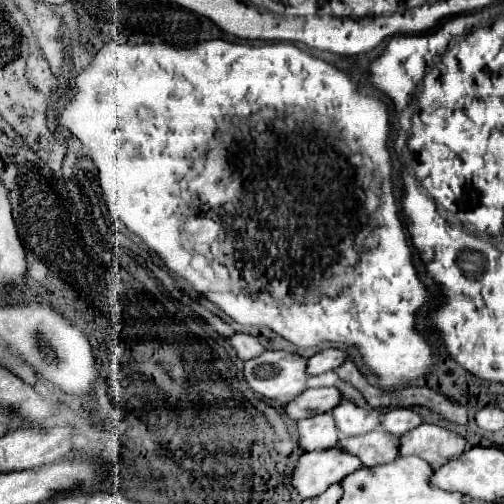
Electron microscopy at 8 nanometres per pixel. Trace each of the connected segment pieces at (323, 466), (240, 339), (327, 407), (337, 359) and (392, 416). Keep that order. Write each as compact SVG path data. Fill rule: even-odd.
M338 449L304 453L298 459L290 485L302 499L310 499L324 493L332 483L338 483L338 479L344 479L352 471L360 469L360 465L358 457L346 455Z
M234 333L230 337L226 337L226 341L234 347L236 355L242 359L242 361L248 361L252 357L258 357L258 353L264 351L264 347L260 345L260 341L248 333Z
M318 387L318 389L306 389L302 395L290 399L284 405L284 411L290 419L300 421L306 417L314 417L318 413L332 411L342 401L340 391L336 387Z
M324 349L308 359L308 375L320 375L326 371L332 371L334 367L342 365L346 359L346 353L340 349Z
M390 409L390 411L384 413L384 419L382 419L384 431L394 435L394 437L404 435L412 427L418 427L420 423L422 423L420 415L410 411L410 409Z

